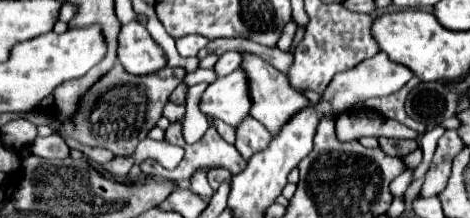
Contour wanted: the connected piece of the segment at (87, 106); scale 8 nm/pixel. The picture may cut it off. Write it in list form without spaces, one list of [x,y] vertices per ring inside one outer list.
[[[119,63],[107,73],[105,77],[95,83],[81,101],[79,113],[73,117],[73,121],[67,121],[65,117],[59,117],[55,113],[61,127],[57,129],[59,135],[69,135],[75,141],[89,145],[89,147],[105,147],[113,151],[115,155],[131,155],[139,141],[147,137],[147,133],[155,127],[157,119],[161,117],[163,105],[167,103],[167,97],[171,91],[183,81],[185,69],[181,67],[163,67],[149,75],[129,75]]]

